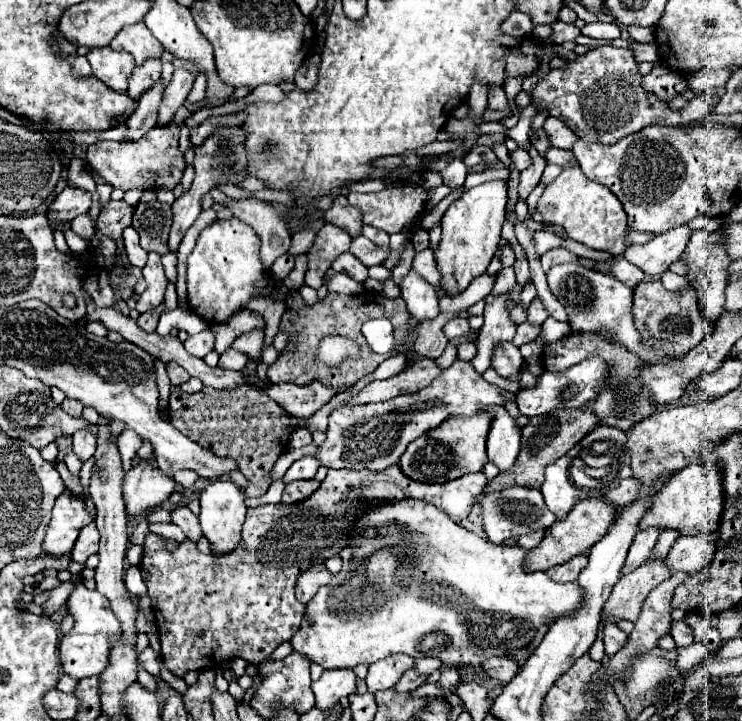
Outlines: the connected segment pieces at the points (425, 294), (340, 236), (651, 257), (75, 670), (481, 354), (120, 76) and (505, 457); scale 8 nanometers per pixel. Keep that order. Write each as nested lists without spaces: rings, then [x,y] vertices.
[[[408,272],[408,276],[402,280],[400,284],[402,288],[402,298],[406,302],[406,308],[410,312],[410,316],[416,322],[424,322],[424,320],[432,320],[440,314],[438,308],[438,294],[434,292],[434,288],[422,280],[416,272]]]
[[[324,224],[322,230],[316,234],[316,240],[308,252],[308,270],[304,276],[306,286],[320,288],[324,284],[324,274],[334,262],[334,258],[350,248],[352,236],[342,228],[332,224]]]
[[[680,224],[668,232],[654,236],[642,246],[630,246],[624,252],[624,258],[640,266],[648,276],[660,276],[670,268],[674,260],[684,254],[690,236],[692,228],[688,228],[688,224]]]
[[[72,576],[72,580],[76,582],[76,588],[70,594],[66,606],[76,622],[70,634],[62,636],[58,652],[60,652],[60,662],[62,662],[64,672],[76,680],[82,680],[86,676],[98,676],[100,672],[104,672],[104,668],[108,668],[110,650],[114,642],[120,640],[120,622],[116,620],[114,612],[110,610],[108,600],[104,600],[100,592],[86,590],[82,584],[82,578],[78,576]]]
[[[486,296],[486,308],[484,308],[484,326],[480,328],[478,340],[476,340],[476,356],[470,360],[478,374],[484,374],[492,362],[492,352],[496,344],[504,340],[512,340],[516,326],[512,324],[508,310],[504,306],[506,298],[502,296]]]
[[[94,48],[88,52],[88,62],[92,66],[92,74],[102,80],[108,88],[116,92],[126,92],[128,90],[128,78],[134,70],[134,60],[132,54],[128,52],[116,52],[112,48]]]
[[[490,408],[494,412],[492,428],[488,434],[488,460],[500,468],[500,472],[512,470],[520,452],[520,426],[506,412],[506,408]]]

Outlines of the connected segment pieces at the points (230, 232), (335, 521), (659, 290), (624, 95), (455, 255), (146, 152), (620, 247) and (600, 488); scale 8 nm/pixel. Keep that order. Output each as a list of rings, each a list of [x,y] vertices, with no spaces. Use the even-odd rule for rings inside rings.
[[[238,218],[216,220],[200,232],[188,256],[188,306],[208,324],[226,324],[238,312],[248,310],[248,304],[258,294],[258,282],[266,278],[270,280],[270,272],[264,270],[260,260],[260,236],[256,230]]]
[[[398,464],[380,472],[328,470],[328,476],[320,484],[320,488],[302,502],[296,504],[278,502],[248,508],[246,522],[242,526],[242,540],[228,554],[202,554],[190,540],[184,540],[174,552],[154,550],[154,534],[150,534],[140,562],[140,570],[148,586],[148,596],[152,600],[152,610],[162,644],[162,660],[166,668],[176,676],[184,676],[188,670],[220,668],[226,660],[232,658],[244,658],[250,664],[262,662],[276,650],[278,644],[290,640],[300,628],[300,620],[304,616],[306,606],[300,604],[294,596],[298,576],[312,568],[314,564],[324,564],[324,560],[328,560],[330,556],[340,554],[342,548],[348,546],[348,540],[360,518],[372,506],[400,500],[422,500],[446,512],[450,520],[460,522],[470,514],[486,482],[488,482],[486,476],[482,472],[476,472],[444,484],[424,484],[404,476]]]
[[[648,280],[640,282],[634,292],[634,324],[640,330],[642,340],[656,348],[660,356],[684,356],[688,350],[702,342],[706,332],[710,332],[708,322],[700,314],[696,286],[692,282],[682,292],[670,292],[658,280]]]
[[[606,44],[578,56],[578,60],[570,62],[566,68],[550,70],[550,74],[534,87],[532,100],[538,102],[540,110],[546,108],[550,116],[556,116],[570,128],[578,130],[580,138],[586,136],[596,142],[600,140],[602,144],[614,144],[650,124],[678,126],[702,120],[710,116],[718,104],[716,94],[704,92],[696,96],[694,102],[688,102],[682,112],[672,112],[666,102],[660,102],[654,94],[642,90],[640,78],[638,62],[634,60],[632,50]]]
[[[490,180],[468,188],[458,200],[450,204],[442,218],[442,240],[436,250],[436,262],[442,272],[442,284],[448,292],[462,292],[476,276],[484,274],[494,258],[500,242],[500,230],[506,216],[506,182]]]
[[[156,126],[152,132],[142,136],[140,140],[134,142],[96,142],[88,146],[84,162],[90,166],[92,172],[96,172],[106,184],[122,190],[130,188],[144,188],[144,190],[154,190],[156,180],[164,174],[166,188],[174,188],[184,172],[184,156],[178,150],[178,136],[180,130],[176,126]]]
[[[566,166],[562,174],[546,186],[542,198],[538,200],[538,212],[546,222],[564,226],[568,236],[576,242],[582,242],[596,250],[610,252],[614,256],[626,250],[624,236],[628,232],[628,226],[626,226],[626,212],[620,200],[604,184],[586,178],[578,166]]]
[[[596,426],[588,436],[580,440],[568,454],[560,456],[546,468],[546,478],[540,488],[546,506],[564,520],[572,506],[584,498],[602,498],[610,488],[616,488],[620,480],[632,476],[630,454],[626,448],[626,434],[620,428]]]

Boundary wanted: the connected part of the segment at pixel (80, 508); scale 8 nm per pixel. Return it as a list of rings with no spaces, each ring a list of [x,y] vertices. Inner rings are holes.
[[[66,490],[54,504],[52,508],[52,520],[46,528],[46,538],[44,538],[44,552],[42,554],[52,554],[60,556],[72,550],[76,536],[82,526],[86,526],[94,516],[90,516],[84,508],[84,500],[76,500],[70,496]]]

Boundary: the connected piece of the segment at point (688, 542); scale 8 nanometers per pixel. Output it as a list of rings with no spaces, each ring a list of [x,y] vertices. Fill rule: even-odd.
[[[700,532],[696,536],[680,536],[668,554],[670,572],[698,572],[702,570],[714,556],[716,550],[716,532]]]

